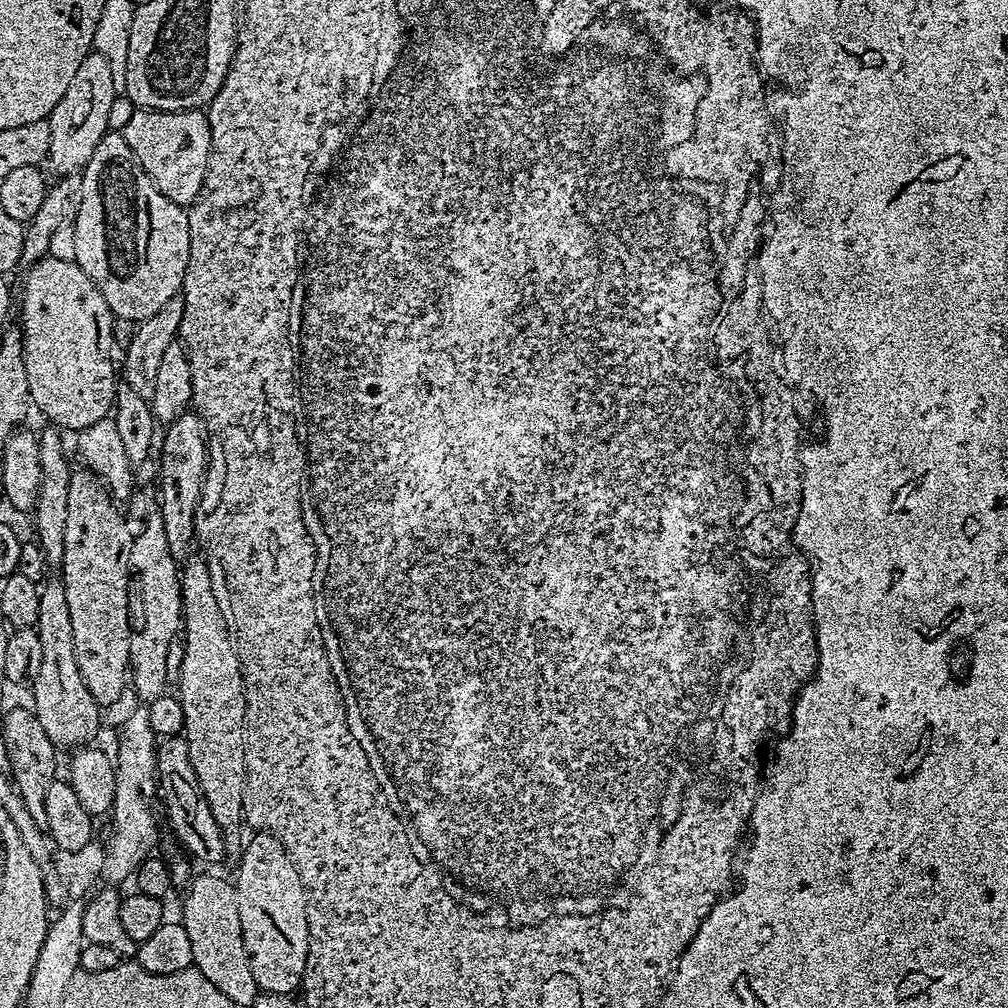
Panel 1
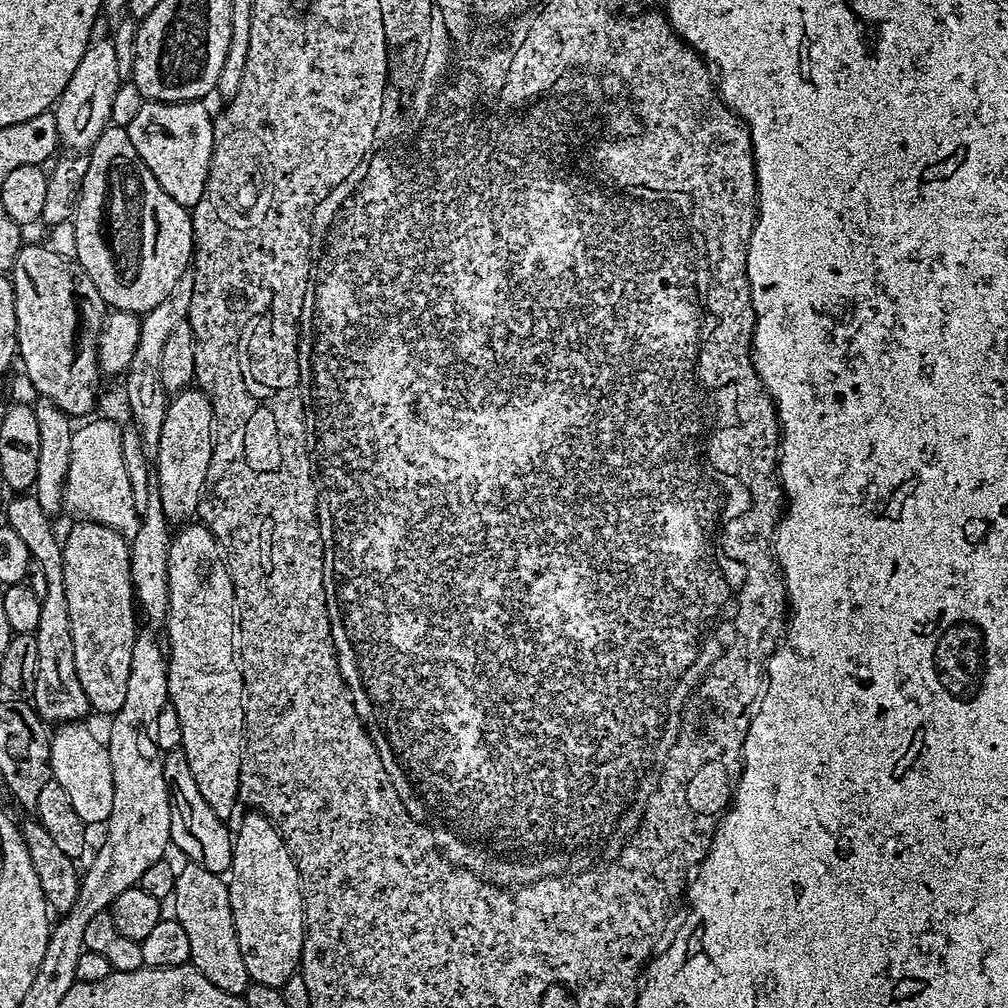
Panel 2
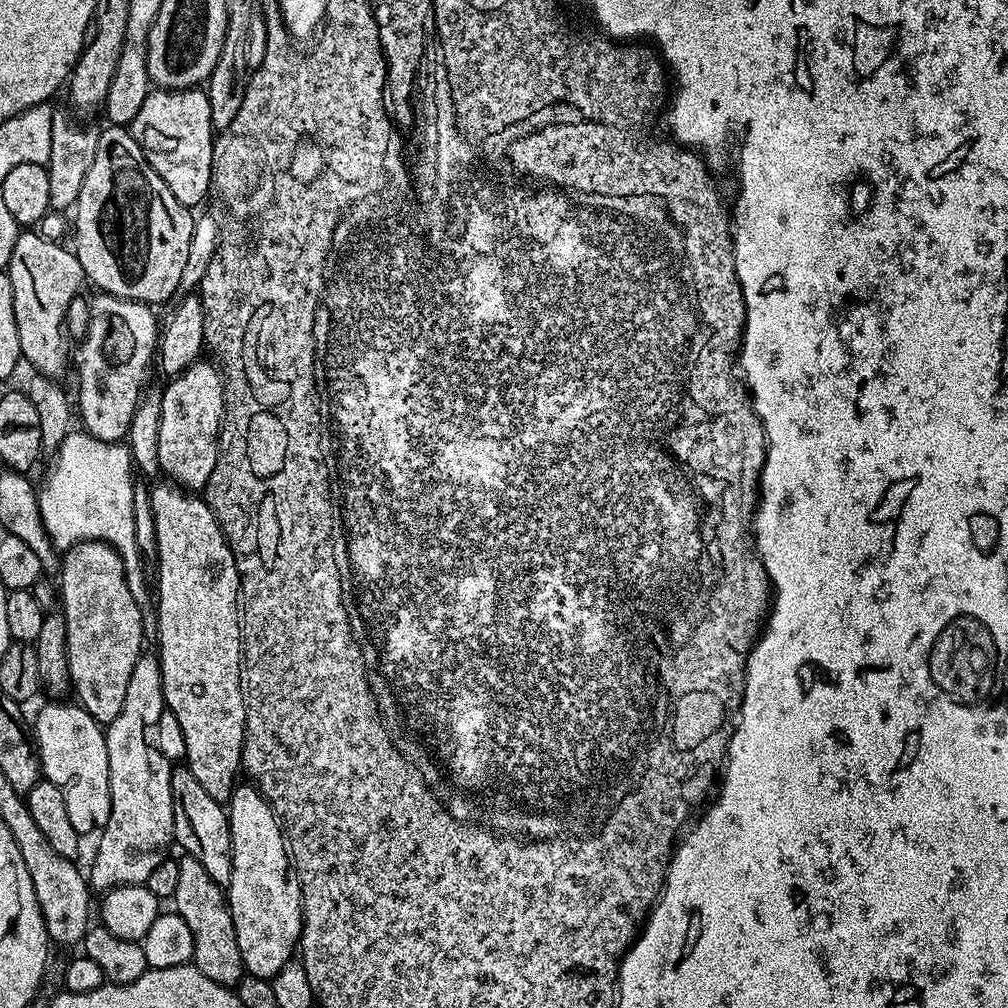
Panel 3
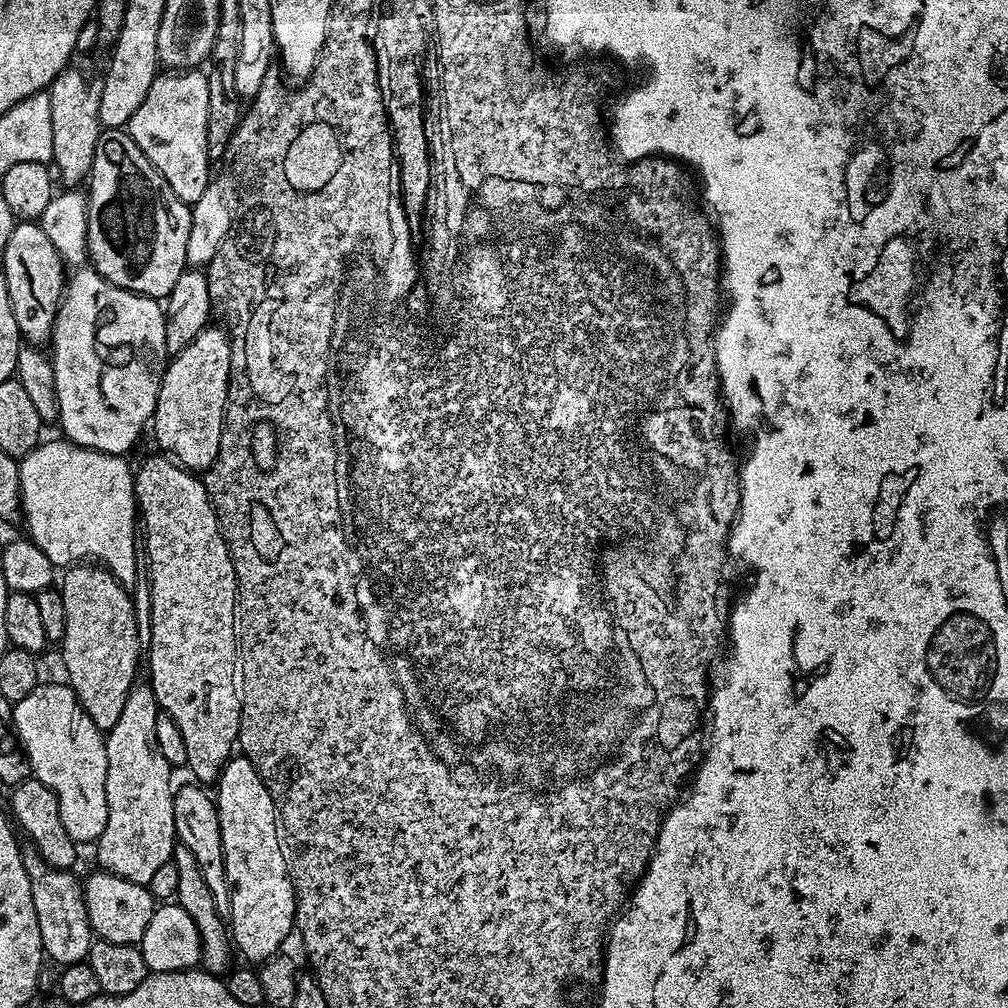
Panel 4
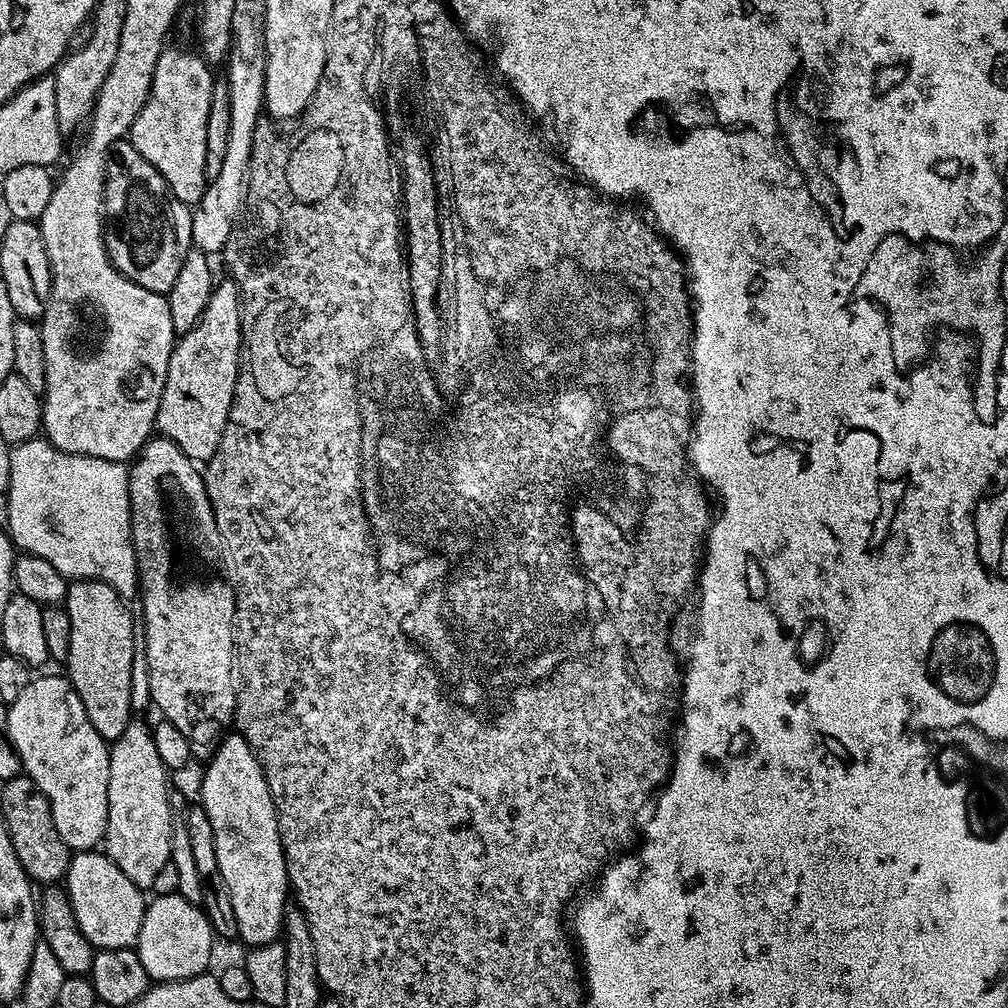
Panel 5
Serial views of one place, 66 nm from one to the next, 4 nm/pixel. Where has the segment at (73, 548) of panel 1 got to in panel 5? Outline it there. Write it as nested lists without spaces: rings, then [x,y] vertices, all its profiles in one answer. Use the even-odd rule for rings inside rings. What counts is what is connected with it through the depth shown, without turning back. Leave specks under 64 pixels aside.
[[[77,580],[69,583],[68,596],[62,605],[70,614],[70,654],[66,675],[86,710],[86,718],[94,730],[111,742],[132,723],[130,678],[134,661],[134,626],[125,597],[101,580]]]

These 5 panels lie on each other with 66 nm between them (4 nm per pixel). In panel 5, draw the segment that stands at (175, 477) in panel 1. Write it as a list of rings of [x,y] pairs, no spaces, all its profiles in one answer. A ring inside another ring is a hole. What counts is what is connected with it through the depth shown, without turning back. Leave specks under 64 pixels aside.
[[[230,278],[217,283],[202,318],[177,339],[170,354],[166,386],[156,415],[155,431],[174,442],[193,462],[207,462],[218,450],[230,414],[244,334],[240,331],[240,290]]]

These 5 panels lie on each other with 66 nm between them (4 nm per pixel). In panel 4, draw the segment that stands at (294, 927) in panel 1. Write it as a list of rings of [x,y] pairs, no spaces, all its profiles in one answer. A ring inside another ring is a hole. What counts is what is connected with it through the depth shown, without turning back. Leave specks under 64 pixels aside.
[[[243,754],[233,755],[228,765],[220,772],[220,778],[214,785],[214,799],[222,830],[224,869],[232,889],[230,939],[239,955],[241,952],[246,959],[253,960],[248,962],[260,966],[283,949],[280,947],[287,942],[288,935],[291,932],[293,935],[296,919],[296,891],[288,873],[286,858],[282,854],[276,804],[258,770]]]

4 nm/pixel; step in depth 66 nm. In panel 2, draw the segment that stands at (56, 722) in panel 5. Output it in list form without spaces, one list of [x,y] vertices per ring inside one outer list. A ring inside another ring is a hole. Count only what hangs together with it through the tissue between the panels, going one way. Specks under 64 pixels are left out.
[[[84,722],[62,724],[51,733],[52,779],[70,794],[70,802],[85,825],[103,825],[110,818],[110,810],[114,810],[114,774],[110,770],[107,747],[86,725]]]

